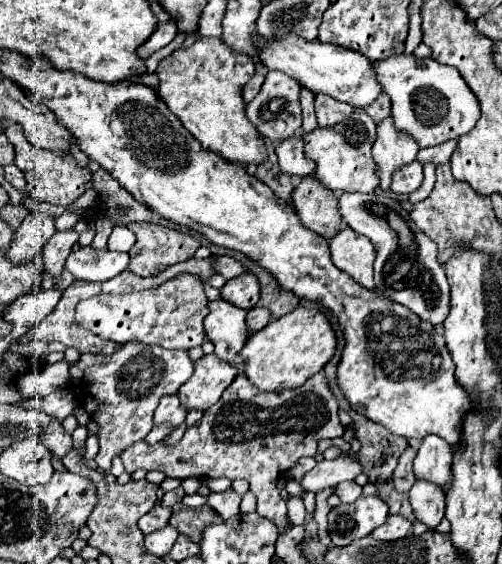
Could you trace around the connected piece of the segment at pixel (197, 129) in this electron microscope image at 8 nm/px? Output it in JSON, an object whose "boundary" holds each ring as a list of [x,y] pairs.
{"boundary":[[[200,37],[192,47],[178,49],[170,57],[166,57],[158,65],[156,75],[160,79],[158,95],[170,107],[170,111],[182,121],[182,125],[192,133],[192,137],[200,141],[200,145],[206,151],[214,151],[226,161],[238,163],[238,165],[260,165],[268,159],[264,141],[260,139],[258,129],[248,121],[246,103],[240,95],[242,87],[254,75],[254,59],[250,55],[230,49],[220,37]]]}

